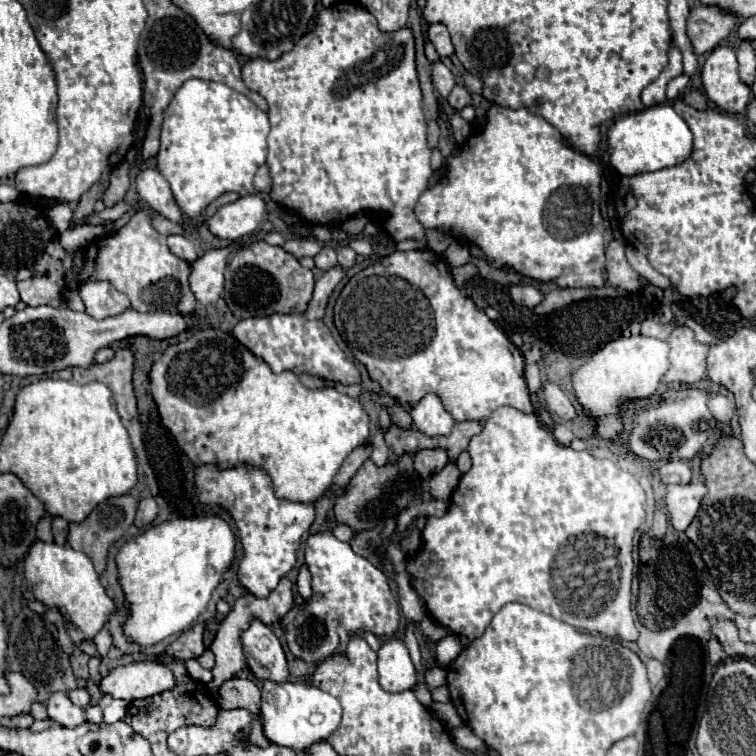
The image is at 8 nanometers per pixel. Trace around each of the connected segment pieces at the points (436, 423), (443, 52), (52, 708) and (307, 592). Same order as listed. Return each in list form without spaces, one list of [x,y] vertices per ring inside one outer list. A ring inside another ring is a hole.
[[[433,394],[425,396],[417,406],[413,406],[409,414],[415,428],[425,436],[447,436],[455,424],[453,418],[445,412],[441,400],[437,400]]]
[[[433,24],[429,26],[429,42],[435,46],[437,54],[443,58],[443,56],[451,56],[455,50],[453,50],[453,44],[451,44],[451,36],[447,32],[447,28],[443,24]]]
[[[55,692],[51,694],[49,702],[47,702],[47,712],[49,712],[49,718],[65,728],[75,728],[79,724],[85,722],[85,716],[83,716],[83,710],[77,708],[75,704],[71,704],[69,696],[63,694],[63,692]]]
[[[303,564],[299,568],[296,584],[299,595],[305,601],[309,600],[312,595],[311,579],[311,574],[307,568],[307,565]]]

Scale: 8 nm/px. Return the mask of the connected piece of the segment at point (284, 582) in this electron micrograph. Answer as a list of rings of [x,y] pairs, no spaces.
[[[281,578],[279,586],[277,586],[277,588],[271,592],[271,596],[265,598],[265,600],[259,600],[259,598],[247,594],[247,596],[243,596],[243,598],[239,598],[239,600],[235,602],[233,610],[229,612],[229,616],[219,624],[217,636],[215,636],[215,640],[213,640],[213,644],[211,644],[211,652],[215,654],[215,662],[217,662],[217,664],[215,664],[215,668],[213,668],[213,682],[207,684],[207,688],[209,688],[209,692],[213,692],[213,698],[215,698],[215,700],[219,700],[219,696],[217,696],[219,686],[221,686],[225,680],[235,678],[239,672],[243,672],[243,670],[247,668],[247,658],[245,658],[245,654],[243,654],[243,644],[241,644],[241,634],[243,634],[243,630],[247,630],[253,620],[261,620],[265,626],[271,626],[273,622],[279,622],[291,608],[293,608],[293,584],[291,584],[289,578]]]

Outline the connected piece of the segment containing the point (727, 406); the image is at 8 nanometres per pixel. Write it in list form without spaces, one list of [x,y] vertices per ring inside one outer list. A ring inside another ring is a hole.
[[[709,394],[709,410],[713,418],[721,424],[731,424],[731,418],[735,414],[735,402],[725,394]]]

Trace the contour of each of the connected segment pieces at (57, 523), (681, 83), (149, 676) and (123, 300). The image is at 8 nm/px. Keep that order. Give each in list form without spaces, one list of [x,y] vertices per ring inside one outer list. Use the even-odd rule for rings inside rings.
[[[59,516],[53,518],[53,536],[55,536],[55,542],[57,544],[65,544],[65,538],[67,538],[67,522]]]
[[[687,74],[675,76],[675,78],[673,78],[673,80],[667,84],[667,98],[669,98],[669,100],[679,98],[679,96],[685,92],[687,84],[689,84],[689,76],[687,76]]]
[[[133,662],[129,666],[117,666],[99,682],[99,690],[111,698],[131,702],[155,696],[173,688],[173,684],[173,672],[167,666],[155,662]]]
[[[85,282],[79,288],[79,296],[87,308],[87,314],[97,320],[117,316],[131,308],[129,298],[115,290],[109,282]]]

